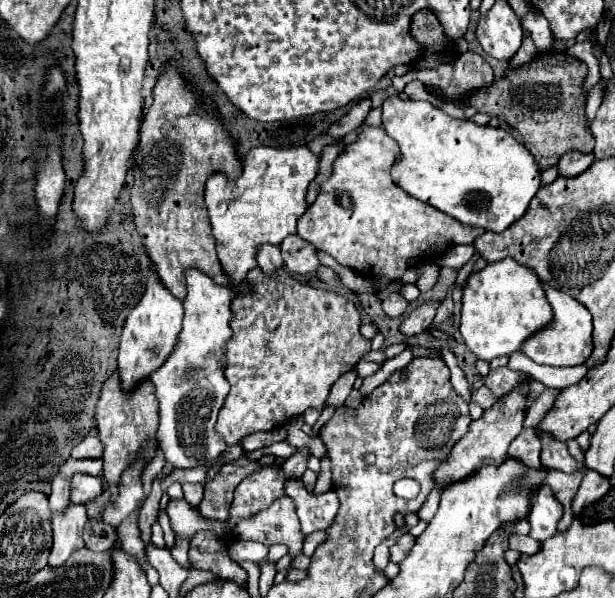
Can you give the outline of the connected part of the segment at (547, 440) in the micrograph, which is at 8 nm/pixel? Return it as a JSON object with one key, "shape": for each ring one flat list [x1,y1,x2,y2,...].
{"shape":[[538,433,540,443,542,443,542,467,546,469,558,469,562,473,574,473,574,471,588,471,586,463,578,463,570,453,566,443,560,443,556,439,552,439,546,433]]}

